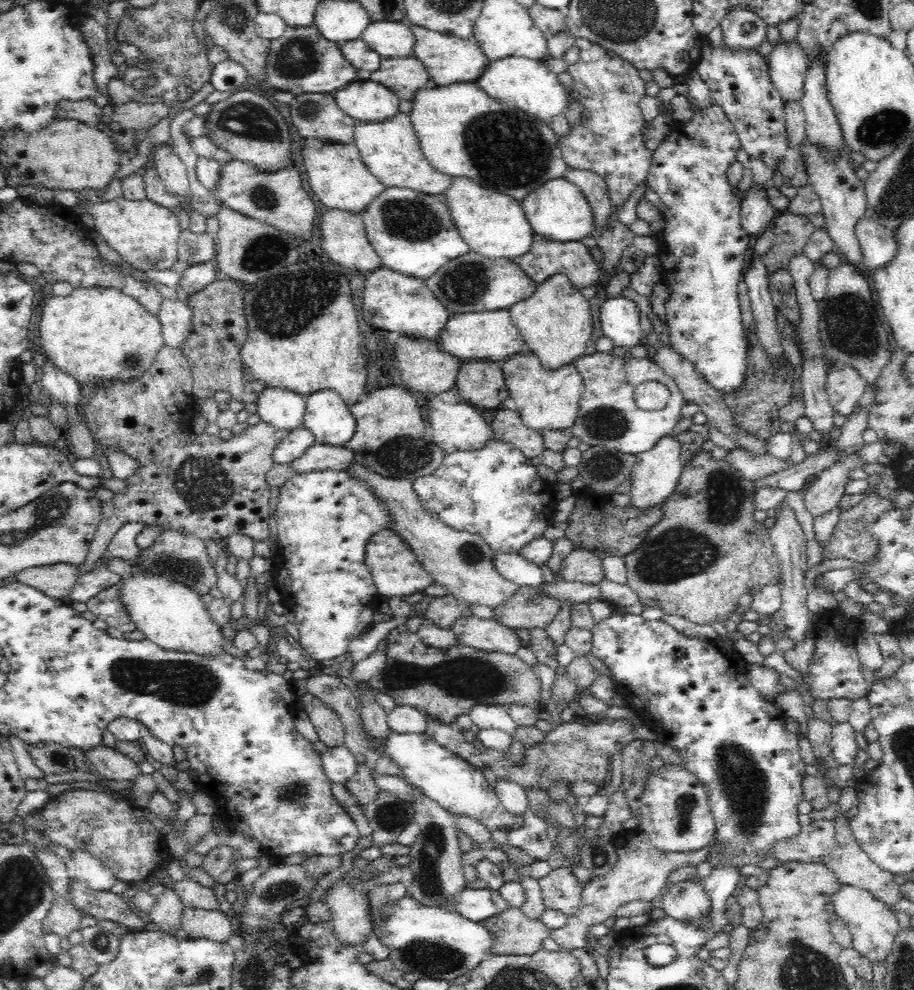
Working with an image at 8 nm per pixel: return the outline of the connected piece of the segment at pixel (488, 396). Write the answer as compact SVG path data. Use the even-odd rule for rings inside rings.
M476 360L463 361L455 380L459 394L470 404L481 410L499 409L501 403L508 398L508 390L505 386L503 370L498 362Z

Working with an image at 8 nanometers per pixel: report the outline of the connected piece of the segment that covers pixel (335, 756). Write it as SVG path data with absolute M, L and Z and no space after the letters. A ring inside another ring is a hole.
M346 746L328 747L326 752L321 753L321 756L324 773L332 784L346 784L359 766Z

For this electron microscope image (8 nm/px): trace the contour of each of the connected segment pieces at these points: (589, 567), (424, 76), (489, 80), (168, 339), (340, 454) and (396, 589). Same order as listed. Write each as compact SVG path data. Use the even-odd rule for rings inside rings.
M576 548L561 562L557 578L568 582L598 584L606 576L602 557L592 551Z
M414 54L406 58L382 58L380 68L369 79L388 87L400 100L412 101L417 90L437 87L424 63Z
M524 57L500 58L491 61L475 82L489 97L546 123L550 123L554 116L562 116L568 108L566 87L543 60L530 60Z
M179 299L162 300L157 314L162 323L161 332L165 345L180 349L189 338L192 330L192 309L188 302Z
M314 443L300 458L291 462L296 474L314 471L343 471L354 462L354 452L346 447Z
M382 528L370 536L366 544L364 564L368 565L377 594L381 597L402 597L414 592L424 592L430 584L434 584L432 575L418 562L418 557L392 528Z

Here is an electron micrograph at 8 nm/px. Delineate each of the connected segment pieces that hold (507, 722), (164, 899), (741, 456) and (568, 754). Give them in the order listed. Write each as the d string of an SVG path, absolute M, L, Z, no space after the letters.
M476 704L469 713L474 725L481 730L502 730L511 736L518 724L510 717L507 706Z
M166 886L164 891L156 897L156 901L149 911L151 922L158 925L158 931L174 935L181 928L181 916L185 906L180 896L172 887Z
M734 449L728 452L724 461L730 463L736 473L744 476L748 481L758 481L774 472L786 470L792 462L790 460L778 459L774 455L752 455L750 451L744 449Z
M606 718L606 720L596 723L585 723L579 720L563 722L559 726L555 725L553 730L544 736L544 740L540 744L524 750L524 764L514 764L507 754L500 750L476 748L473 743L465 740L464 734L453 724L430 721L425 734L439 746L450 750L472 766L480 768L482 772L488 768L496 778L507 776L509 780L519 784L525 790L541 788L548 791L550 784L561 780L568 780L571 783L576 780L586 780L586 782L592 782L597 786L605 784L613 756L636 739L633 734L636 727L627 719Z

